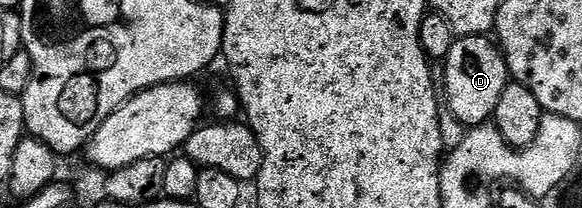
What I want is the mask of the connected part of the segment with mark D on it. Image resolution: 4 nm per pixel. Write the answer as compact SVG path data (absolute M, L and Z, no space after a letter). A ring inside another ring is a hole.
M464 35L455 38L452 49L444 60L444 66L444 103L459 124L472 128L493 120L494 110L508 82L506 59L502 56L497 42L486 35Z

